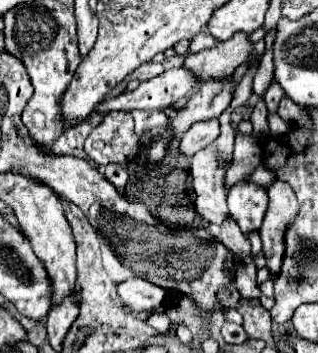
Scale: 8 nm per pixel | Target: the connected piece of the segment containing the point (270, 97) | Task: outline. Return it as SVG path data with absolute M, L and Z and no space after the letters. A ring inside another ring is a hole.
M272 81L270 87L266 89L266 93L262 95L262 99L264 99L268 111L276 111L276 109L278 109L278 103L280 103L282 95L284 95L284 91L280 89L280 85L276 85L276 81Z

